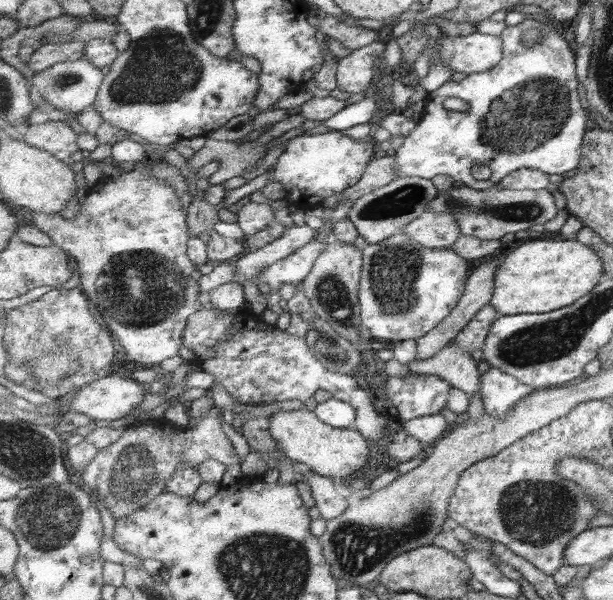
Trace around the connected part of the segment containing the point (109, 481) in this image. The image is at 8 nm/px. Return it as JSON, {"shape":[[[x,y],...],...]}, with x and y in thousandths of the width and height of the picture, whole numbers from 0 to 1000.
{"shape":[[[351,678],[341,685],[339,697],[307,712],[287,710],[271,697],[241,698],[232,707],[210,710],[191,738],[160,753],[157,765],[131,790],[140,815],[144,812],[157,830],[166,833],[186,868],[192,868],[243,843],[272,815],[274,802],[297,777],[323,778],[339,765],[352,765],[365,777],[388,773],[392,758],[362,715],[362,687],[364,682]]]}

